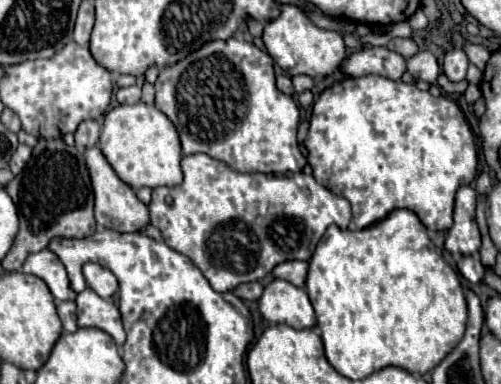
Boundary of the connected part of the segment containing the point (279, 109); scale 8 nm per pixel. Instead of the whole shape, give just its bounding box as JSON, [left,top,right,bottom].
[156,38,306,172]

